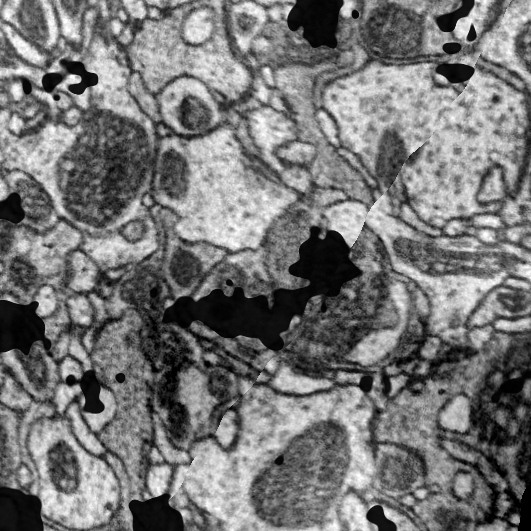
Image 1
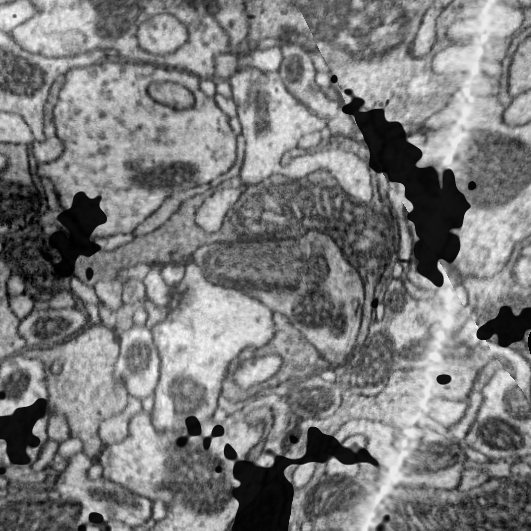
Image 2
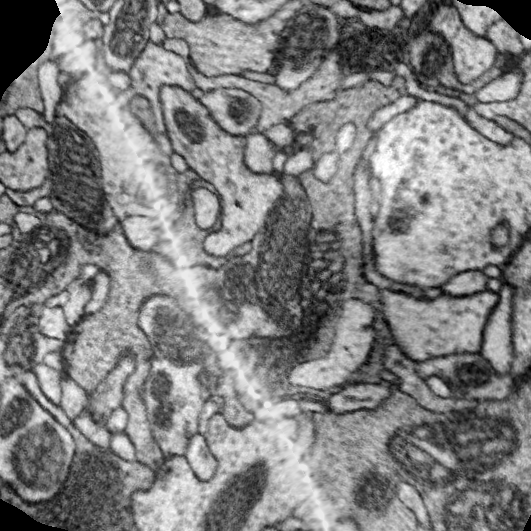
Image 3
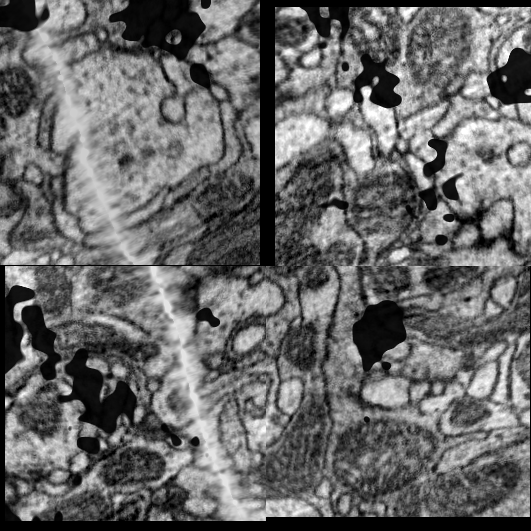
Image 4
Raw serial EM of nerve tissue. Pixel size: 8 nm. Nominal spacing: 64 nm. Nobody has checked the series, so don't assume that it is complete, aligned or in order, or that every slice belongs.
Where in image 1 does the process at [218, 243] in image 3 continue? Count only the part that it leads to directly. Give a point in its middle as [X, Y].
[223, 197]

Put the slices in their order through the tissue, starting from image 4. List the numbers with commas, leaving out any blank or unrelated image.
4, 3, 2, 1

